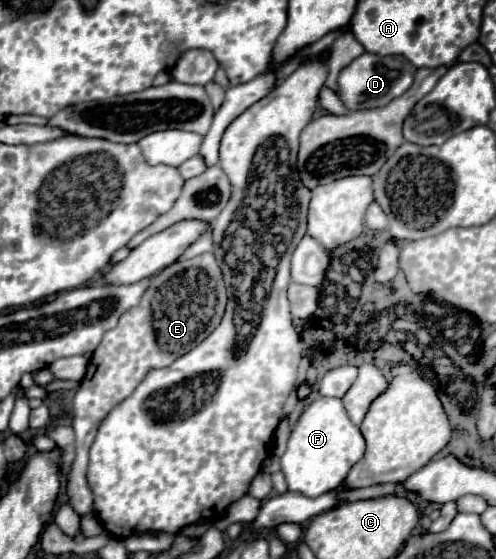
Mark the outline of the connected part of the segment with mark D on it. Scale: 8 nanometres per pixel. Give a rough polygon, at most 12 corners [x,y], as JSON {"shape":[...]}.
{"shape":[[363,53],[339,75],[349,111],[387,105],[415,75],[405,57]]}

